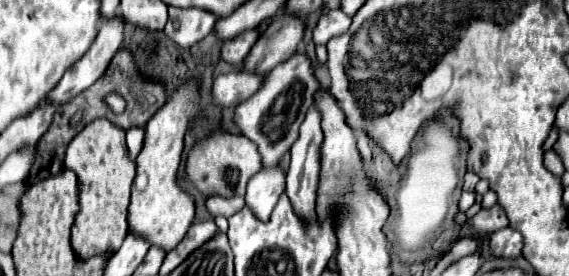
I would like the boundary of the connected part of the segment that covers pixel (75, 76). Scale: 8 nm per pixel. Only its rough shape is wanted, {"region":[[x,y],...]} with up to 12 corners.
{"region":[[123,18],[103,20],[93,46],[47,98],[63,104],[95,84],[121,48]]}

